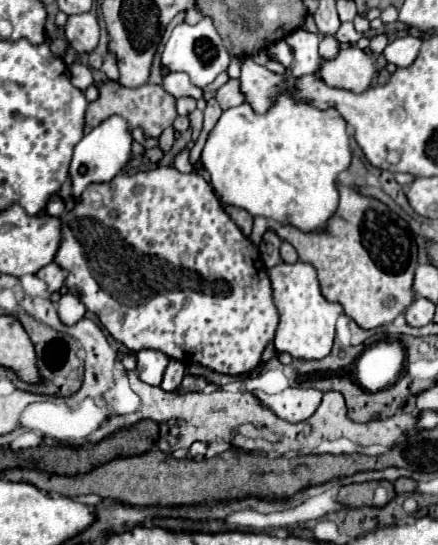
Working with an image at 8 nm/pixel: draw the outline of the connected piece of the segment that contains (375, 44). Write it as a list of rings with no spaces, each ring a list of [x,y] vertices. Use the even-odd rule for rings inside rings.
[[[377,33],[377,35],[373,35],[373,37],[371,37],[369,49],[373,51],[373,55],[379,55],[379,53],[383,53],[383,49],[387,47],[387,43],[389,43],[387,33]]]

